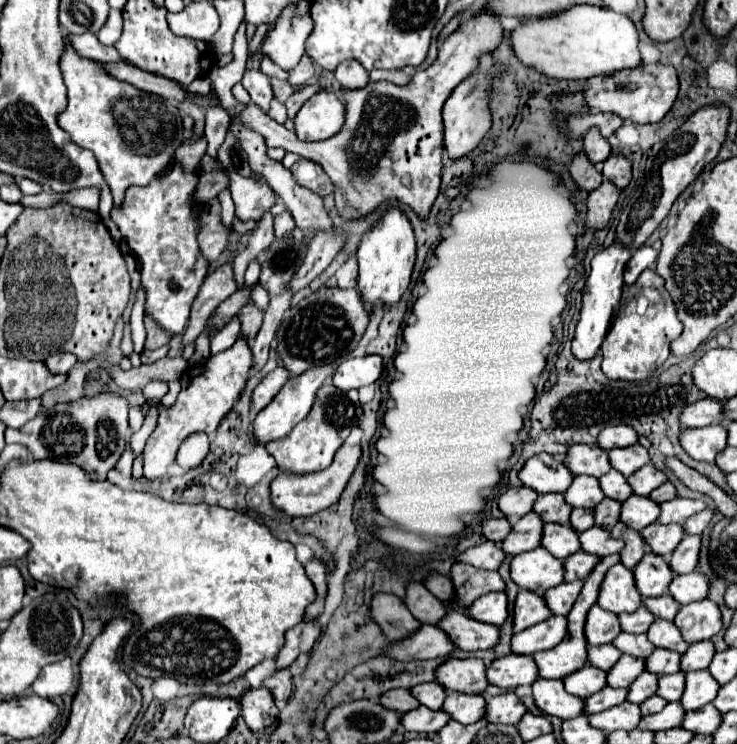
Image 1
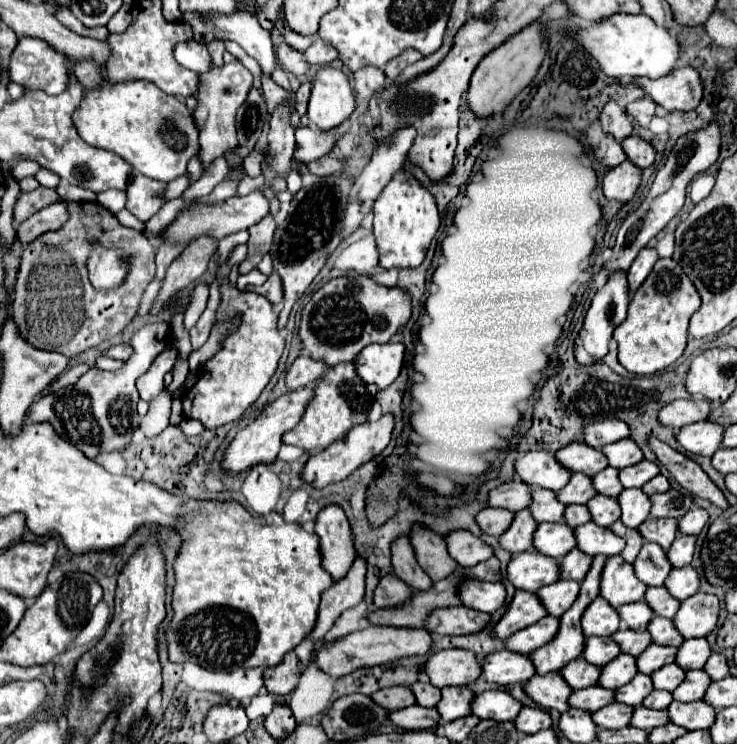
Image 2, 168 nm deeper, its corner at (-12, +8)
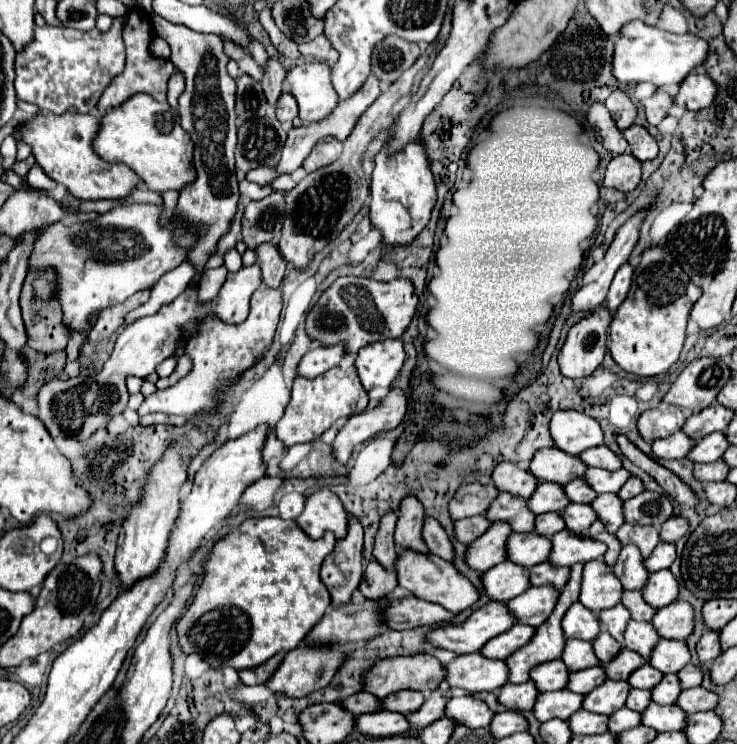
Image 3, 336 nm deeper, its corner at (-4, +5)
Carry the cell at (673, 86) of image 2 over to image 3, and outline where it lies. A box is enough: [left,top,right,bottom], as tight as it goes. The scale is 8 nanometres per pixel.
[676,73,718,111]

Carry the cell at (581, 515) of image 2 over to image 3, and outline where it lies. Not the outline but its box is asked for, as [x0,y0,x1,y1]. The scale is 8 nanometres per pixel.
[534,513,564,537]

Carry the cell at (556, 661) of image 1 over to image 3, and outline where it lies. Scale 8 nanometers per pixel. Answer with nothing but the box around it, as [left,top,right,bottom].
[504,565,584,683]

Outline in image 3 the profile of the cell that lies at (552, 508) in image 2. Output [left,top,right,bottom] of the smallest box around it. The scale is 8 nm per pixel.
[484,493,536,533]

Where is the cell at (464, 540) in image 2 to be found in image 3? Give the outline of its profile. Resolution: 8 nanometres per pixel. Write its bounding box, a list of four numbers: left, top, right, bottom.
[422,517,454,561]

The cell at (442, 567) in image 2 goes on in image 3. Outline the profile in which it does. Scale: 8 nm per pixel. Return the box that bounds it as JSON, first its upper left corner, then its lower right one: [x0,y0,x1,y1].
[394,495,426,553]

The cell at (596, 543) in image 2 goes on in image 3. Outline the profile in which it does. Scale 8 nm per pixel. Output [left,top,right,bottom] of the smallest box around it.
[548,529,604,567]

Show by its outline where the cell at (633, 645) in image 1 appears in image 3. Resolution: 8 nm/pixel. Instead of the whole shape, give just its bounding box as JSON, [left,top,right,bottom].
[592,631,622,663]

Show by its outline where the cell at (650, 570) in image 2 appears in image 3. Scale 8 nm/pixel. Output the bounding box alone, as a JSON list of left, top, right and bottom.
[612,545,648,589]

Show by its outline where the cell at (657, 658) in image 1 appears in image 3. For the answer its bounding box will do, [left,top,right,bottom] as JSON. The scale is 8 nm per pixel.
[600,647,648,681]

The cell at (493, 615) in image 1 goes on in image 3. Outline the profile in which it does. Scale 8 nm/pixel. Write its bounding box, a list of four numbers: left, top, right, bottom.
[396,549,478,613]

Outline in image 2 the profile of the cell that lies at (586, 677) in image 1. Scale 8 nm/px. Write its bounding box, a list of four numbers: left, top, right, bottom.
[560,658,602,690]

